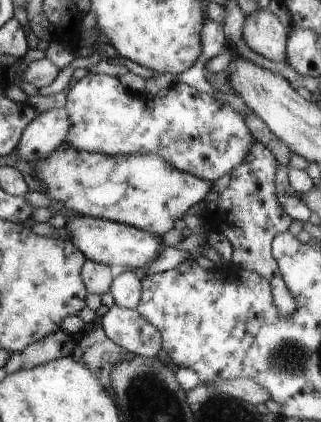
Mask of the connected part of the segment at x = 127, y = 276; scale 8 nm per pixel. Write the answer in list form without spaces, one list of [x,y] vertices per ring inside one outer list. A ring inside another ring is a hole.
[[[120,269],[115,273],[110,287],[110,294],[120,308],[136,309],[140,302],[141,277],[131,269]]]

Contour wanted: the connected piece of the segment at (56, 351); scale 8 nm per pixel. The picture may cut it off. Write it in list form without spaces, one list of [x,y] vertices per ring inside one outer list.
[[[63,330],[29,344],[24,351],[10,354],[9,362],[4,366],[6,374],[14,374],[20,368],[36,368],[45,362],[71,356],[78,337]]]

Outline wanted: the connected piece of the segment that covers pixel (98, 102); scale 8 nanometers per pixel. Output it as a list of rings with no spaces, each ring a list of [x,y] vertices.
[[[88,73],[68,89],[65,108],[69,110],[72,122],[65,144],[74,144],[78,152],[106,152],[106,156],[130,156],[138,152],[152,152],[165,157],[180,172],[190,173],[210,182],[220,179],[236,168],[249,154],[256,141],[246,126],[245,118],[231,106],[224,105],[210,94],[201,93],[180,82],[169,84],[168,94],[158,98],[147,92],[136,94],[130,88],[124,88],[118,77]]]

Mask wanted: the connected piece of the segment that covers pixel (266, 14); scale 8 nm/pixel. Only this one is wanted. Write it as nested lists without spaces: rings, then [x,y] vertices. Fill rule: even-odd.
[[[268,7],[260,8],[246,16],[242,26],[246,45],[268,60],[286,62],[289,31],[278,17]]]

